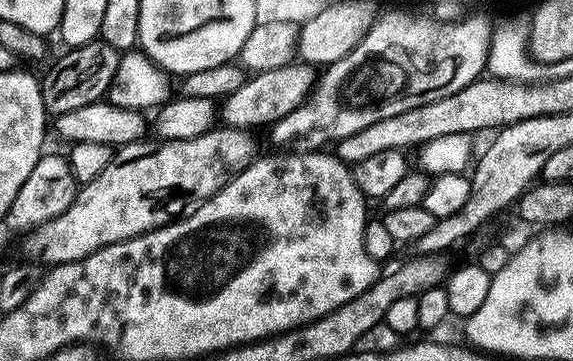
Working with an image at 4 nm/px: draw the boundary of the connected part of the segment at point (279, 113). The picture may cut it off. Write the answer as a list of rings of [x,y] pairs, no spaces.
[[[291,63],[278,67],[274,71],[249,76],[244,85],[223,98],[223,124],[245,131],[252,131],[255,125],[271,127],[278,119],[285,117],[305,100],[317,80],[317,70],[307,63]]]

